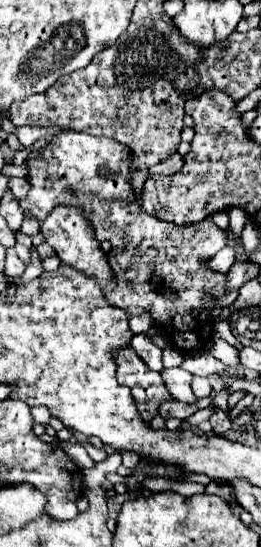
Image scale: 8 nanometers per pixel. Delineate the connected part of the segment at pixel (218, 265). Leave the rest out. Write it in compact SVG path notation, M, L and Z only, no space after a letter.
M227 244L221 252L217 252L213 258L209 258L205 262L205 268L211 268L211 270L215 270L219 274L227 274L229 268L233 266L233 262L235 262L235 256L237 256L235 244Z

